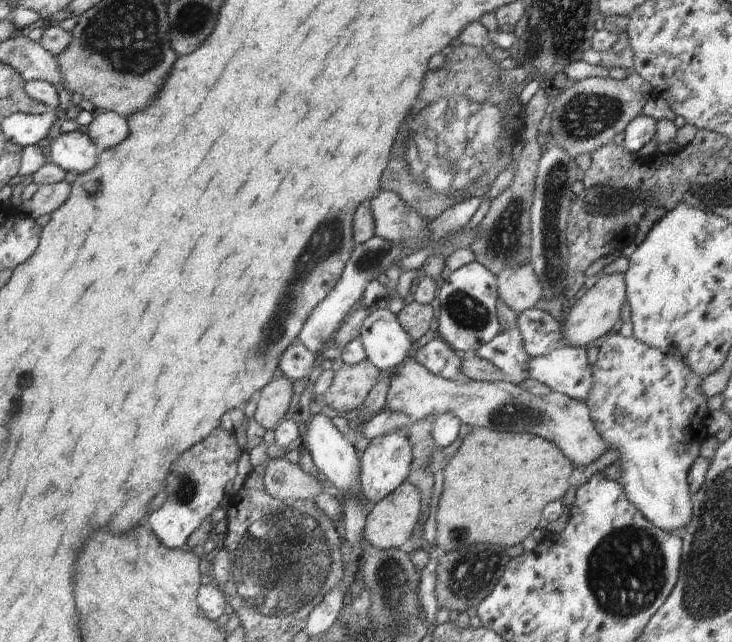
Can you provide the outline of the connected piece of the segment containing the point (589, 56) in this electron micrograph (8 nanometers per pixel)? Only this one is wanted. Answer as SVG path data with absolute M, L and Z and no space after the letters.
M624 31L610 50L596 52L590 48L582 54L581 60L594 66L602 66L602 68L611 69L618 66L618 68L626 68L631 71L633 58L634 51L631 50L627 32Z

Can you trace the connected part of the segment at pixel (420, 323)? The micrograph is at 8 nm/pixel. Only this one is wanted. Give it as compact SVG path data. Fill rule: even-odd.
M412 300L407 302L396 316L411 340L418 342L430 330L430 322L434 318L434 313L431 305L423 305Z

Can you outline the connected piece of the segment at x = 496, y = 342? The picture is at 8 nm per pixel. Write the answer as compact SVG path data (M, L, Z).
M519 328L498 333L489 343L483 344L471 355L490 361L504 374L514 378L514 384L519 385L530 379L529 360L531 356L522 344Z

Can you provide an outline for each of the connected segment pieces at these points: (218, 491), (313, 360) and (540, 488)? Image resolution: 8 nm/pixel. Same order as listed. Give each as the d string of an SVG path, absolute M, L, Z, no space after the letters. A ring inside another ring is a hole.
M221 426L214 429L210 436L203 441L184 451L171 464L169 475L165 478L164 488L167 492L166 502L162 507L149 514L148 524L157 539L166 547L172 550L182 549L188 537L208 518L212 512L220 507L220 504L230 494L225 487L230 480L236 478L236 466L242 451L236 443L235 435L226 432Z
M299 342L292 343L279 358L279 375L291 382L302 382L312 374L319 358Z
M475 427L471 433L464 434L464 438L459 444L458 450L454 456L447 462L444 468L444 483L443 491L439 499L438 509L436 510L436 545L446 554L457 550L466 550L467 547L473 544L497 544L503 547L510 547L512 545L522 542L530 534L535 534L536 526L542 518L542 509L552 501L560 501L568 490L569 478L574 470L573 464L564 456L564 453L549 440L544 440L539 436L530 433L501 433L484 427Z

